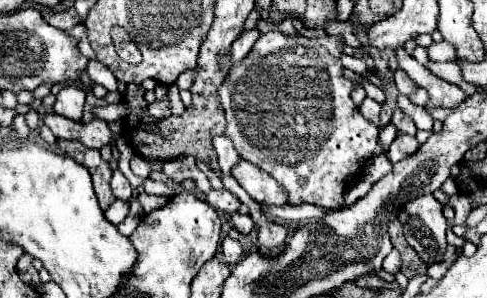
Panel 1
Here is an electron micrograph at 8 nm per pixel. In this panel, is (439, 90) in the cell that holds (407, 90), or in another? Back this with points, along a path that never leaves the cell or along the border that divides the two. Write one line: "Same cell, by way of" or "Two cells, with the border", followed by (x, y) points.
Two cells, with the border (399, 70), (405, 72), (406, 76), (409, 76), (419, 87)

